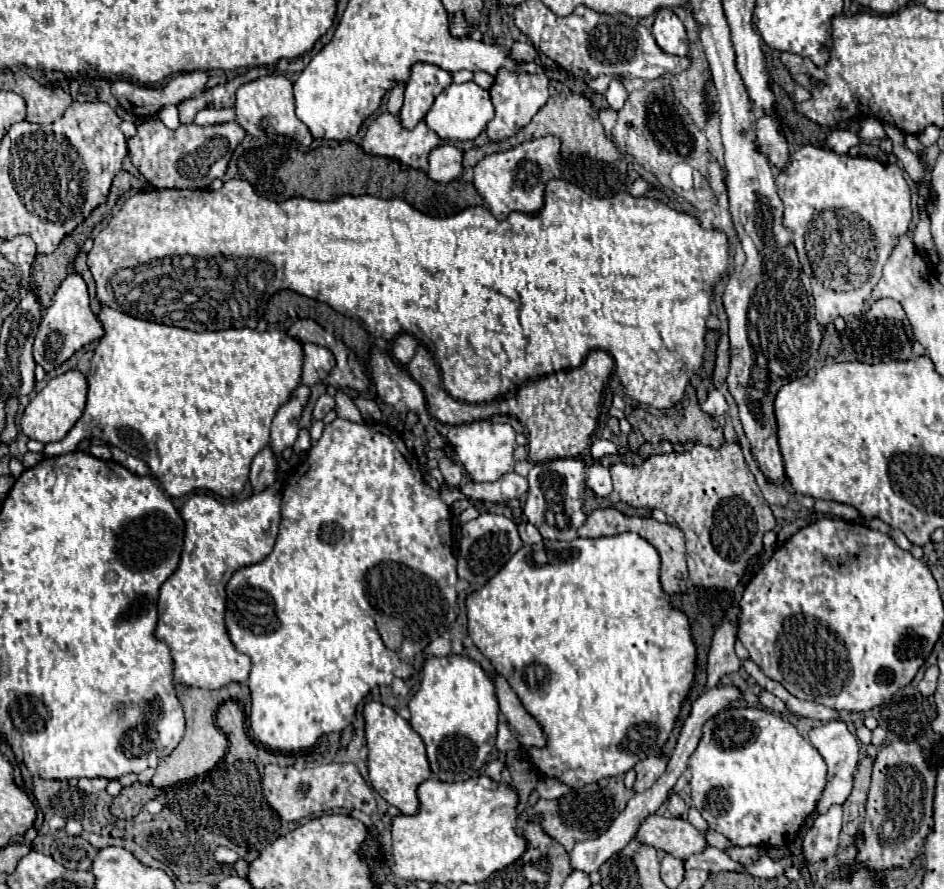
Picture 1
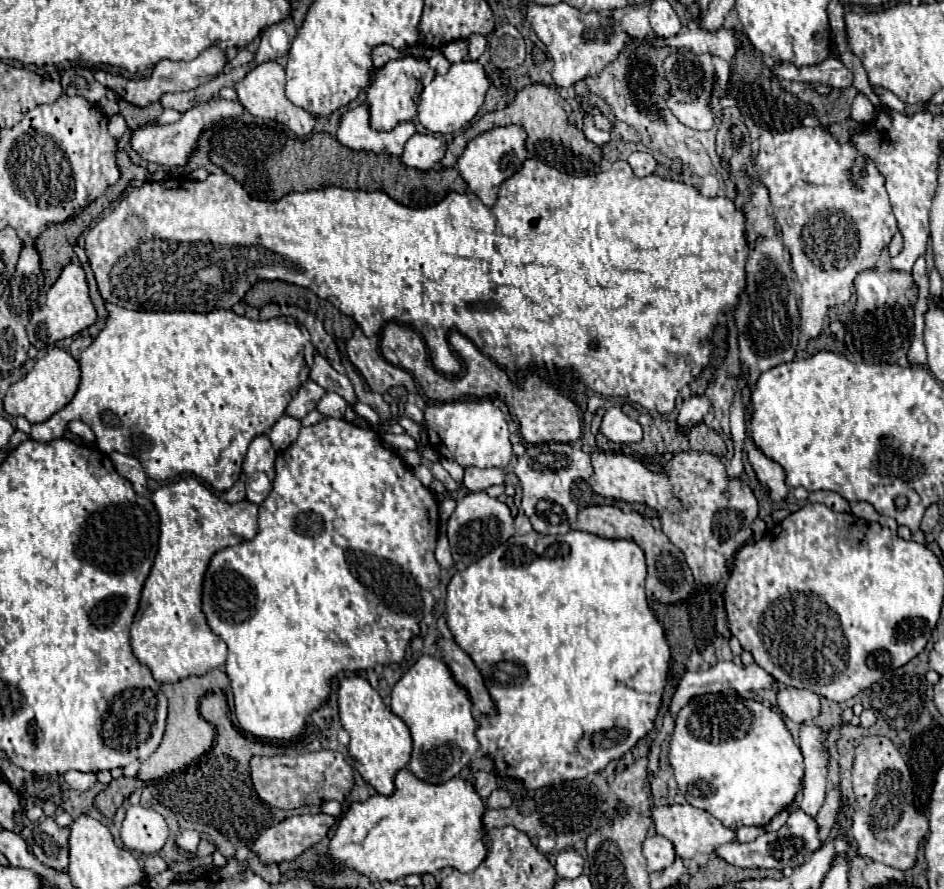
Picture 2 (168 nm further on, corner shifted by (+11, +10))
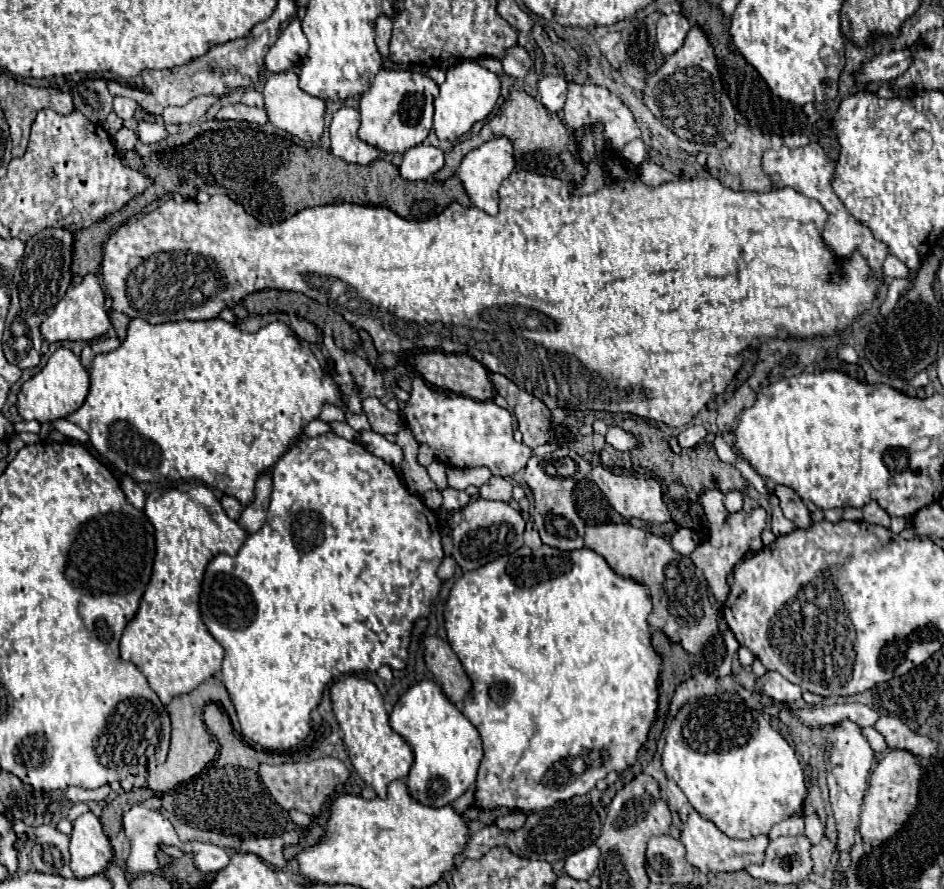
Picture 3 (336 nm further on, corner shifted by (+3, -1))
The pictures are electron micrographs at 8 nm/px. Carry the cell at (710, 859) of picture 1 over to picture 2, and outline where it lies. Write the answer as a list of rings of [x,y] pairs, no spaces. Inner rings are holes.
[[[795,810],[791,812],[787,824],[781,826],[779,830],[765,832],[751,844],[741,844],[741,842],[725,844],[725,848],[717,848],[717,856],[739,868],[777,868],[777,870],[783,870],[785,866],[797,868],[821,846],[817,830],[819,828],[813,816],[805,816],[805,812]]]

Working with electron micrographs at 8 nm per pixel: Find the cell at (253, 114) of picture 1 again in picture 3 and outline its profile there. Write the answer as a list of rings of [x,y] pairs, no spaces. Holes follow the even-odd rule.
[[[283,71],[277,75],[271,75],[265,81],[263,87],[263,101],[265,101],[265,111],[269,117],[269,123],[277,129],[283,129],[295,137],[299,137],[301,141],[309,141],[309,143],[317,143],[323,135],[323,115],[325,115],[325,101],[311,97],[307,93],[303,93],[297,85],[299,77],[293,71]]]

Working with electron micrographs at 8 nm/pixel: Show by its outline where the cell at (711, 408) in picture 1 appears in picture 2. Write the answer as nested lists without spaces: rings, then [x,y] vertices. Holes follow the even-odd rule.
[[[691,396],[689,400],[683,402],[677,424],[681,428],[691,428],[691,426],[703,422],[703,416],[709,412],[709,408],[711,408],[711,402],[707,400],[707,396]]]

